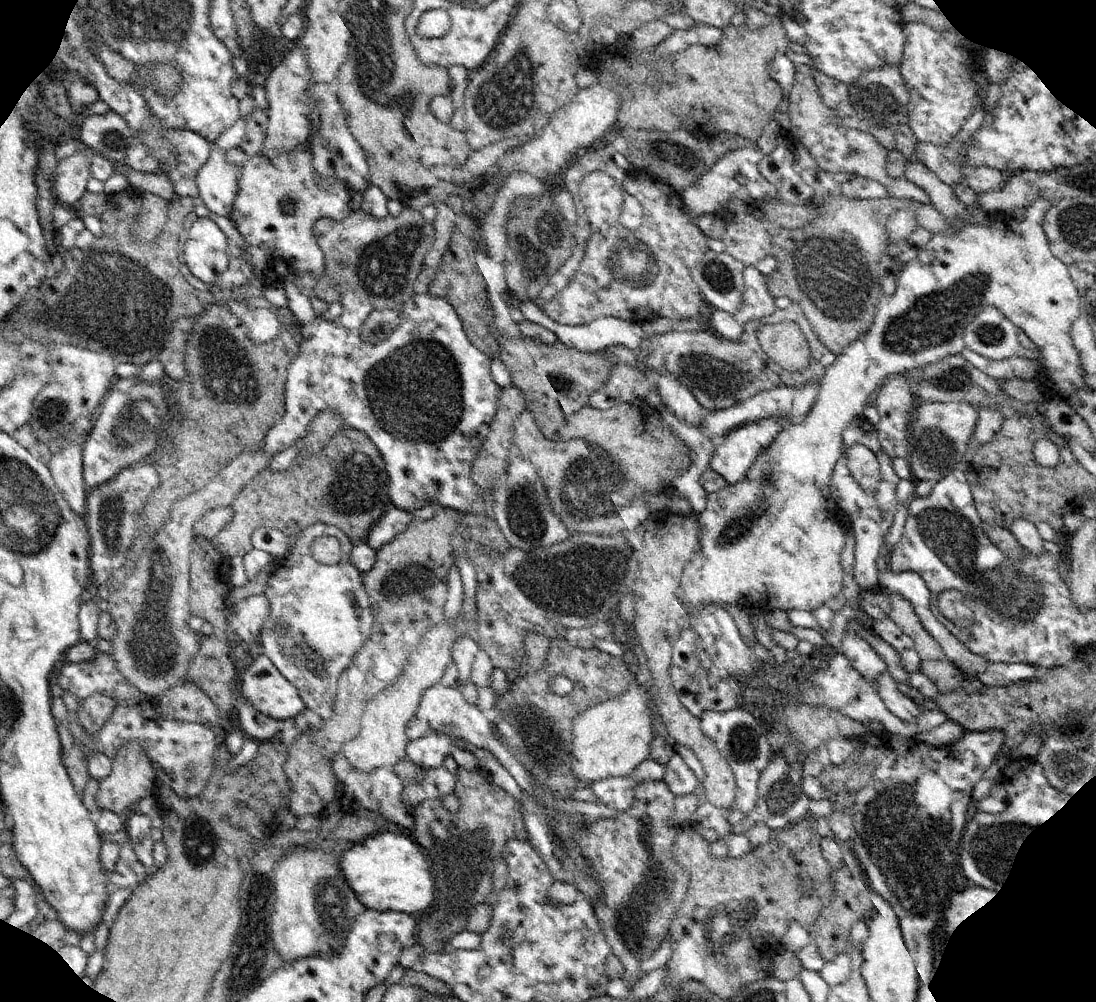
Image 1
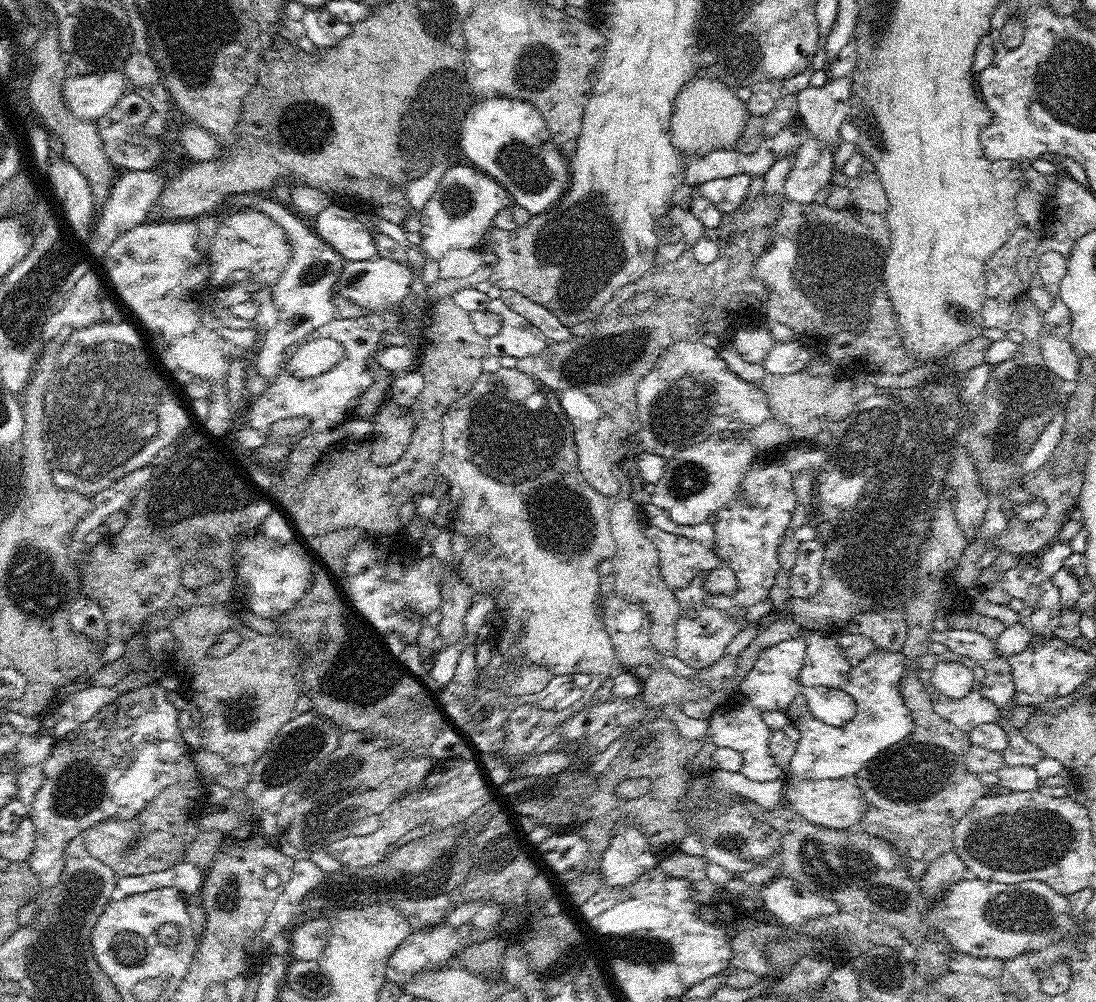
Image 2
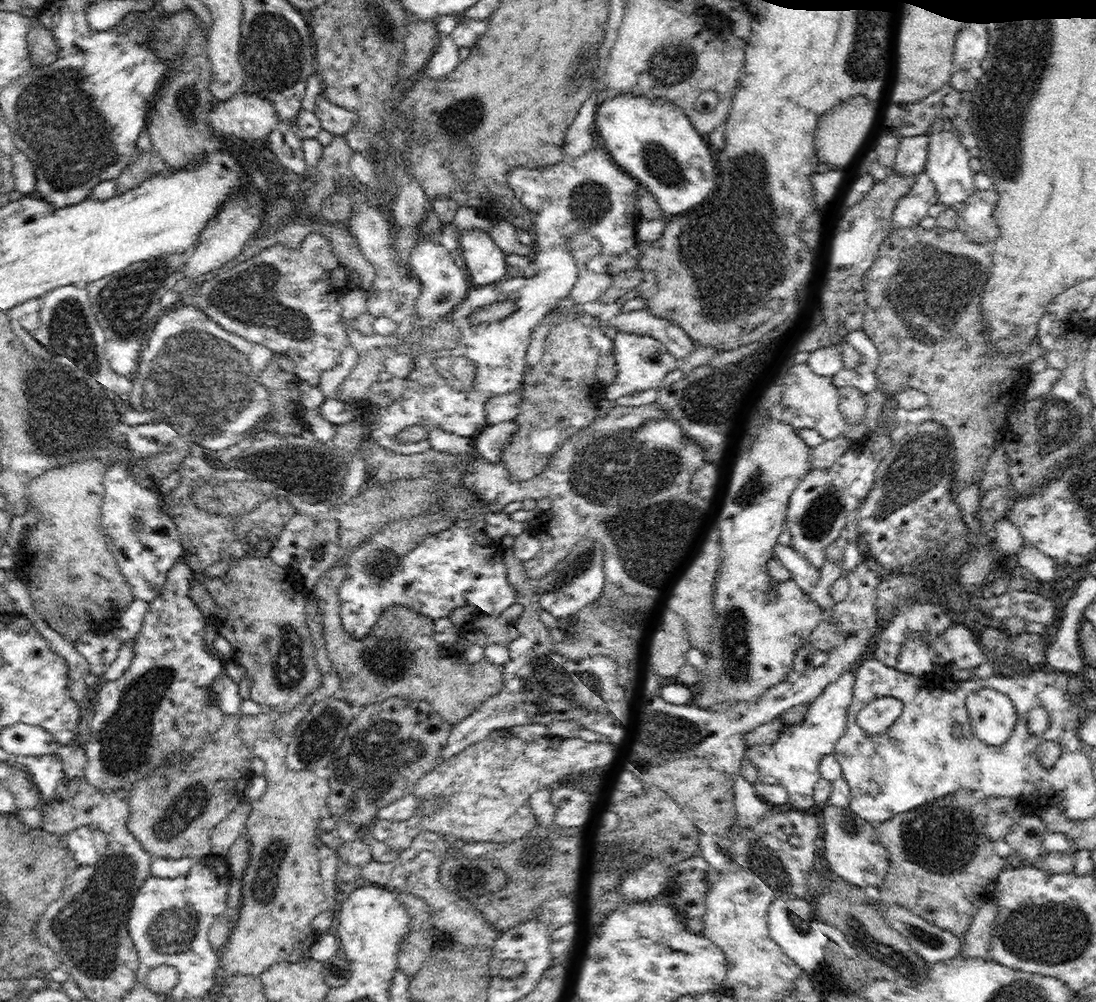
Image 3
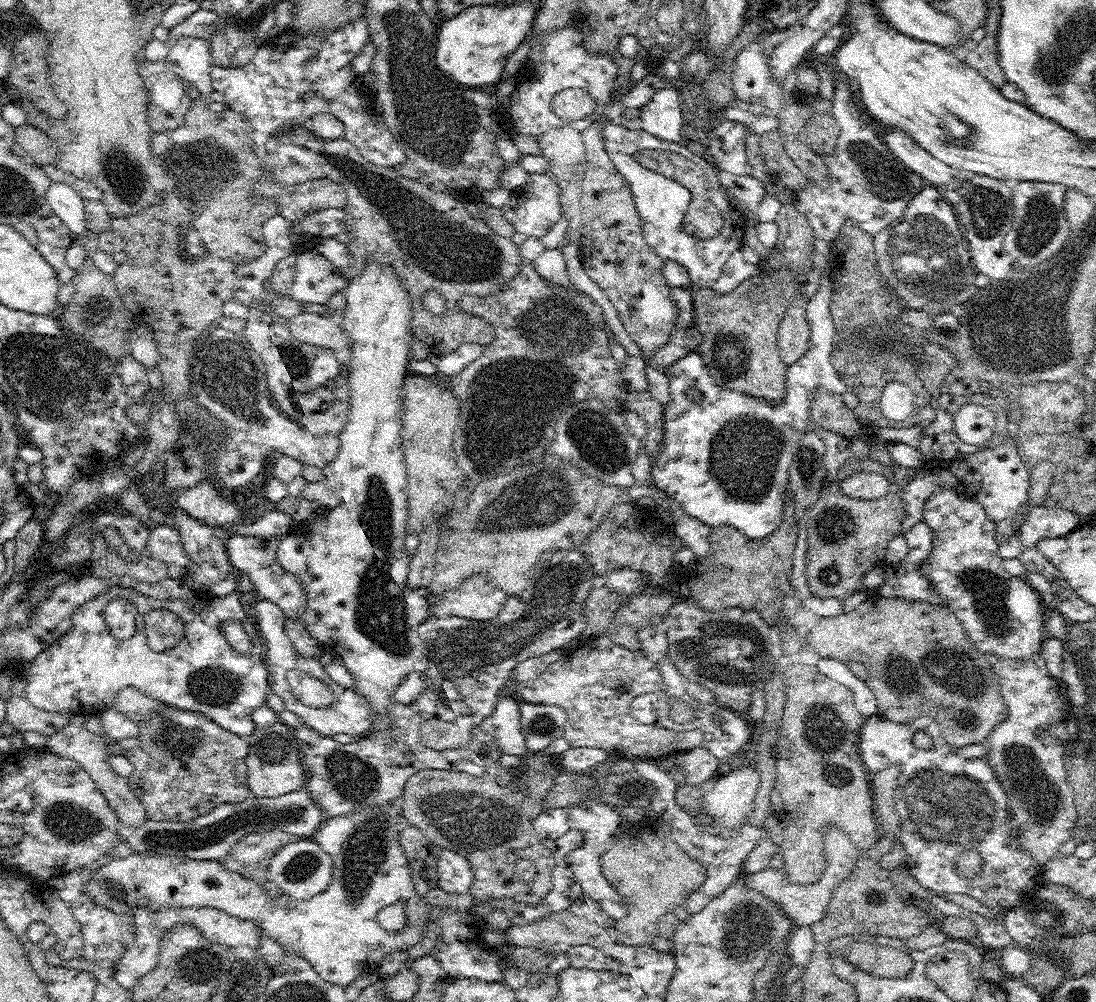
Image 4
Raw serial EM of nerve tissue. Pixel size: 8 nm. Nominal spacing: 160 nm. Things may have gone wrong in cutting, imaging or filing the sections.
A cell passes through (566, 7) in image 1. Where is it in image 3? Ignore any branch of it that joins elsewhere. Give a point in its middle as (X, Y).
(298, 987)

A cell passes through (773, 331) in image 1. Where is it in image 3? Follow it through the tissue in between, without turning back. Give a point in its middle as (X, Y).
(657, 827)

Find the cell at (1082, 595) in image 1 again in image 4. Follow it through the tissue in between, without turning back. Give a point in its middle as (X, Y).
(77, 742)

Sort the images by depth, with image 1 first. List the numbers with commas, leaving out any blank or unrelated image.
1, 4, 3, 2

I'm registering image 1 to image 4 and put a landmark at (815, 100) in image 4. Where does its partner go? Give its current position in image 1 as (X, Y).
(121, 610)

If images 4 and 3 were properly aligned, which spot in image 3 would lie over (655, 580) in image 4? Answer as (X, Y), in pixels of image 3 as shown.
(457, 671)

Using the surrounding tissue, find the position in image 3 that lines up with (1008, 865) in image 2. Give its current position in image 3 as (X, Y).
(1025, 954)

